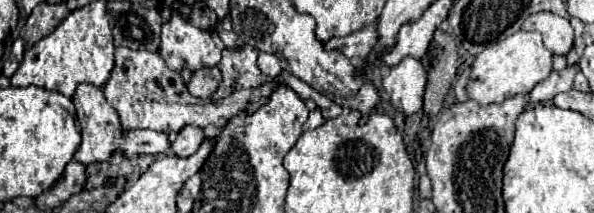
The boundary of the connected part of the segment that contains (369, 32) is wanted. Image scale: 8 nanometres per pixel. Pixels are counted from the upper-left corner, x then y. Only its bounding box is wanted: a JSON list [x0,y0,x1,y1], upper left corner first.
[324,22,376,58]

